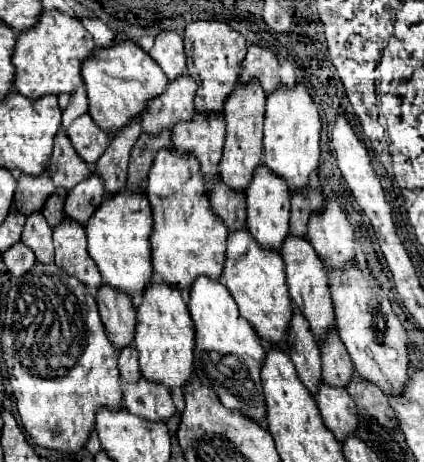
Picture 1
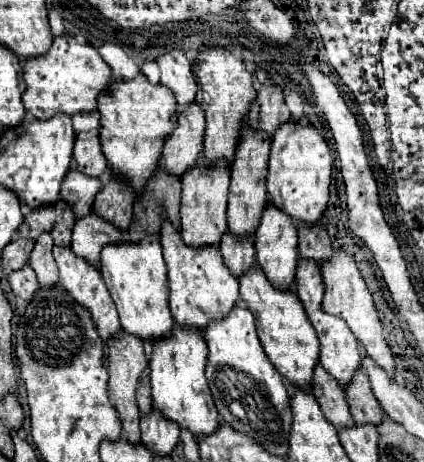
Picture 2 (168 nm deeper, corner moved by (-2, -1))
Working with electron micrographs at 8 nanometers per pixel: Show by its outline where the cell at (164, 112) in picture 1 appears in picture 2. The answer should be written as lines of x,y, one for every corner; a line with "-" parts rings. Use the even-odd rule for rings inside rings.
193,100
183,112
177,114
175,132
165,140
161,152
161,164
169,174
183,176
185,170
193,168
203,150
205,114
199,102

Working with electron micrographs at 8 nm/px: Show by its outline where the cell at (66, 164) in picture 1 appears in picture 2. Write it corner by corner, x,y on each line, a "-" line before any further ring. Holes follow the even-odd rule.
71,168
67,176
63,178
63,188
61,188
61,198
71,204
75,216
85,216
91,212
95,194
101,190
101,180
83,176
77,168

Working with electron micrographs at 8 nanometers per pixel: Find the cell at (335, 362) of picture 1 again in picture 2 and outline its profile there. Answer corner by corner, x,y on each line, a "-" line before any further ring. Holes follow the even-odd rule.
357,370
351,382
345,386
345,396
355,422
379,424
383,420
383,410
371,392
369,378
361,370

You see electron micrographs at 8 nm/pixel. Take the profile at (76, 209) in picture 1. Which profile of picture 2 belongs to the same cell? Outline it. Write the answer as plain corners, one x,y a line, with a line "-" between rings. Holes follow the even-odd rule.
89,212
87,216
81,216
75,220
71,250
77,256
89,260
93,266
97,266
99,252
101,252
103,244
107,244
109,240
115,242
115,240
123,240
123,238
121,238
119,230
109,220
103,220
99,214

